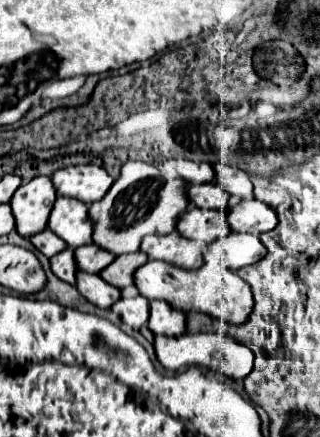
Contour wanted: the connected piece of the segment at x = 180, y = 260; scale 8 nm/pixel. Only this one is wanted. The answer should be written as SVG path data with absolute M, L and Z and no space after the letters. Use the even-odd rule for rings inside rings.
M176 231L164 237L148 235L142 241L140 251L144 251L150 259L160 259L182 269L198 269L202 265L200 245L196 241L180 237Z

